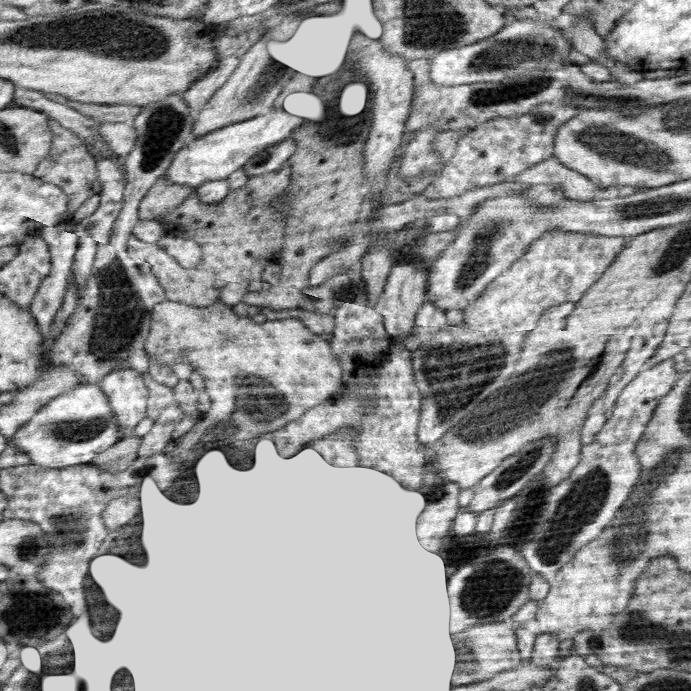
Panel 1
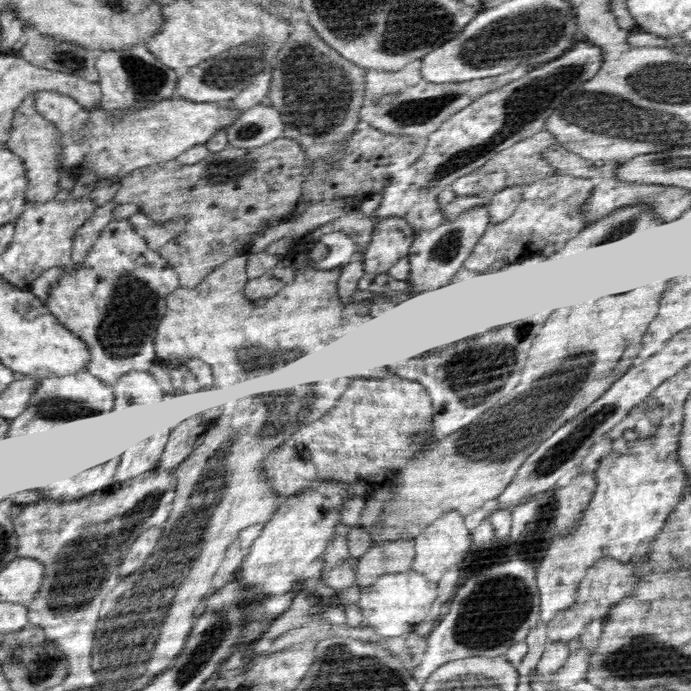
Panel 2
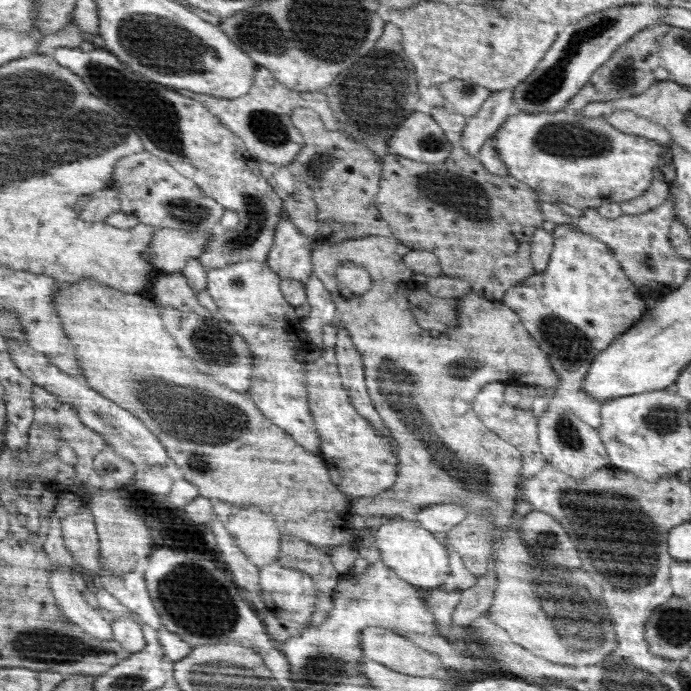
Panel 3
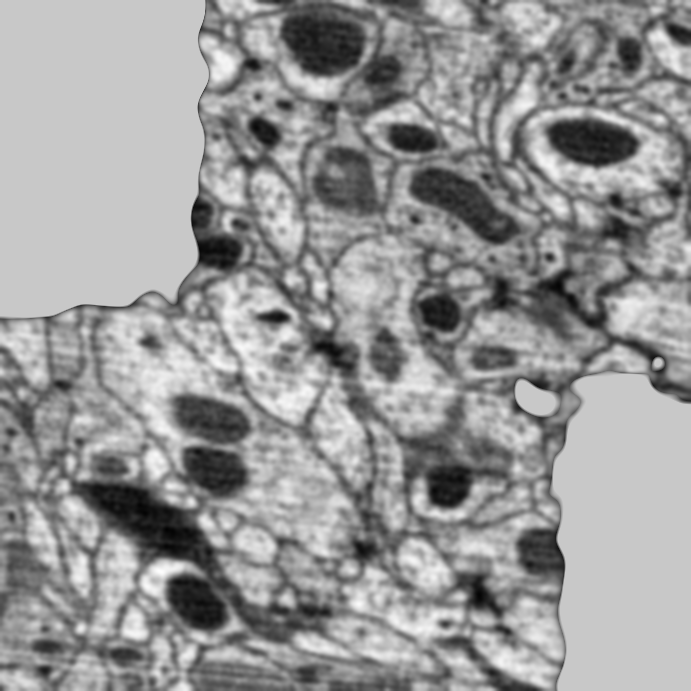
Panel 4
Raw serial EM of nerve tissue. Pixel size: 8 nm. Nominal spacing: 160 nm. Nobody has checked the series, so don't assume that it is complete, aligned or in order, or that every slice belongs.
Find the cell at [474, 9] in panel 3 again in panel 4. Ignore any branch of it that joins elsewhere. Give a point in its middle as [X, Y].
[458, 58]

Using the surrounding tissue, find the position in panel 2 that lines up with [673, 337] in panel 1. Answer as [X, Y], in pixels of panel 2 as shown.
[661, 338]

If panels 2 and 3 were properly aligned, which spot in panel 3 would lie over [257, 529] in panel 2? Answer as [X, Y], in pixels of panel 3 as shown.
[433, 522]

